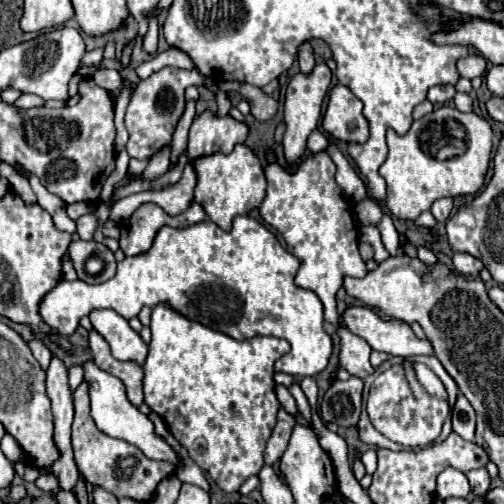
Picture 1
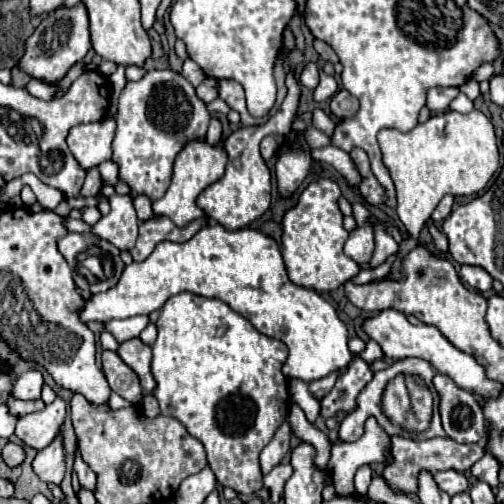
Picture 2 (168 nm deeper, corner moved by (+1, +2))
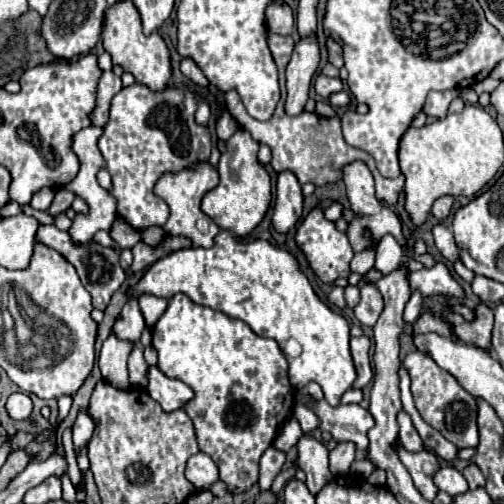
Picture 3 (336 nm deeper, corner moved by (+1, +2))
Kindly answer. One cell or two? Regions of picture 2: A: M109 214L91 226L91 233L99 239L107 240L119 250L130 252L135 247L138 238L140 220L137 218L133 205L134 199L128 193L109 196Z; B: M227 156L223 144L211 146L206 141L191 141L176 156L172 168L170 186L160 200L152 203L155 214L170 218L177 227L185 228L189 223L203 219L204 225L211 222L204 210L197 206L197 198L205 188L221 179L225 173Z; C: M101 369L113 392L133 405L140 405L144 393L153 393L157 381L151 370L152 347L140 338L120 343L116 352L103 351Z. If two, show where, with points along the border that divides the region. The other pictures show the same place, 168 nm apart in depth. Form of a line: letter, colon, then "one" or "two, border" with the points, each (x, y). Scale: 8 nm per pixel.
A: one
B: one
C: two, border (115, 353), (134, 371), (144, 392)

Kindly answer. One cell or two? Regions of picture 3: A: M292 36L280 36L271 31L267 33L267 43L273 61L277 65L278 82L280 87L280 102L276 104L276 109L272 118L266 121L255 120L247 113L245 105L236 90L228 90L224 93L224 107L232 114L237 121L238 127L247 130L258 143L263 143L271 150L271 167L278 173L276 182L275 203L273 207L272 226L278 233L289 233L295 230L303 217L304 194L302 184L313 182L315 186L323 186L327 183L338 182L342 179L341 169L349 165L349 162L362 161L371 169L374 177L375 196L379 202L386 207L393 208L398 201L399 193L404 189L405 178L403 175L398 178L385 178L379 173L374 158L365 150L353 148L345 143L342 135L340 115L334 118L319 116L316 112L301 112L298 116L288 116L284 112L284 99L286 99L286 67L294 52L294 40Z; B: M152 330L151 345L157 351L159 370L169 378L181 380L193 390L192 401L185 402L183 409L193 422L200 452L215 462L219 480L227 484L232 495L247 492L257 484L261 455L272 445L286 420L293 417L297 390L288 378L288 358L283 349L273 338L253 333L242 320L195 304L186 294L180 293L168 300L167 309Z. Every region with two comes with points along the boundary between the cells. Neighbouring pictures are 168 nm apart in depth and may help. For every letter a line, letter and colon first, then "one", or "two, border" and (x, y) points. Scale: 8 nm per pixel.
A: two, border (278, 173), (283, 169), (289, 169), (301, 185)
B: one

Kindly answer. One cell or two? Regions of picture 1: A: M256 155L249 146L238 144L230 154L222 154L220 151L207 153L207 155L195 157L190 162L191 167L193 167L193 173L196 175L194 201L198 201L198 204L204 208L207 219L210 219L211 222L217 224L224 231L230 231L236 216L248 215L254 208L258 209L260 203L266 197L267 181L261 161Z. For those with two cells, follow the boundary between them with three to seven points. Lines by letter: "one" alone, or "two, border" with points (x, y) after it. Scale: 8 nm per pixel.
A: one

